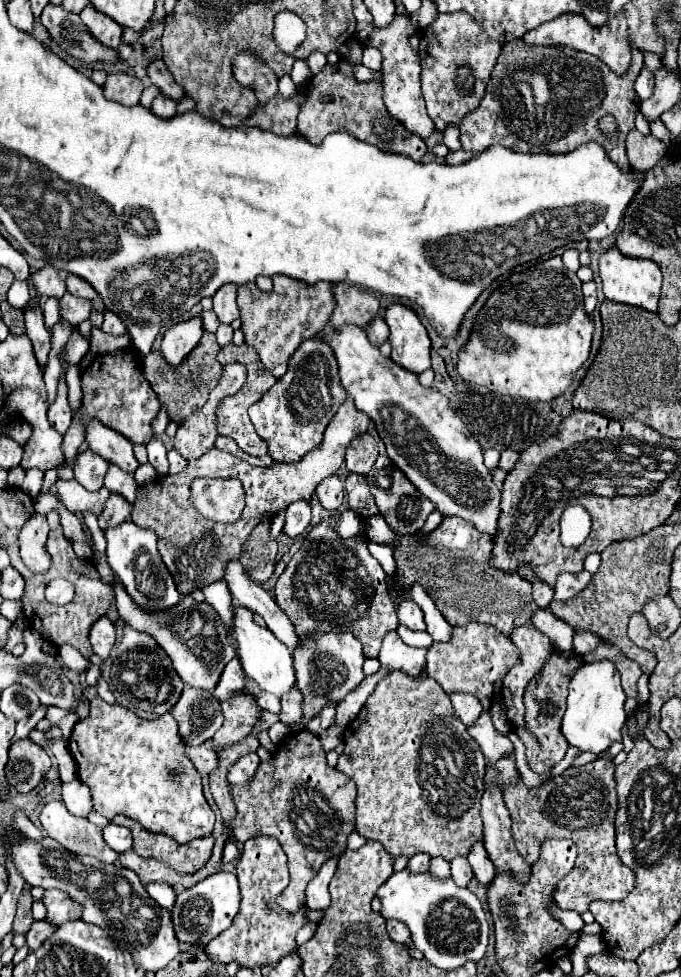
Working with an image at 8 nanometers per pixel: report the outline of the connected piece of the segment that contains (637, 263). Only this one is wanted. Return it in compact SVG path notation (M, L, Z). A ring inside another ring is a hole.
M611 246L599 256L599 276L603 282L603 294L607 300L639 306L649 312L657 312L659 290L661 290L661 270L657 268L657 264L653 260L629 258L625 254L621 254L615 246Z

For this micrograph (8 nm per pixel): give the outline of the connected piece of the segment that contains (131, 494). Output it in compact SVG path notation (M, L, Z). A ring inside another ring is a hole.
M109 464L109 470L107 470L107 474L105 474L105 488L111 490L113 494L123 496L129 504L135 502L137 486L135 486L133 474L121 472L121 468L117 468L117 466L113 466L113 464Z

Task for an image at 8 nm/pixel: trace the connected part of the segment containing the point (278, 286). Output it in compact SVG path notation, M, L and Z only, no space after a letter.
M275 276L271 292L261 292L255 282L241 284L241 288L237 288L237 306L241 312L239 320L245 344L255 348L261 364L275 378L281 378L287 370L287 360L297 350L297 346L303 340L325 332L325 324L333 312L333 294L331 284L327 282L305 284L287 276Z

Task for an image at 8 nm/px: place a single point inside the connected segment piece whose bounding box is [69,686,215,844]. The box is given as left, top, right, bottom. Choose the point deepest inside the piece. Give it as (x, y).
(134, 767)

